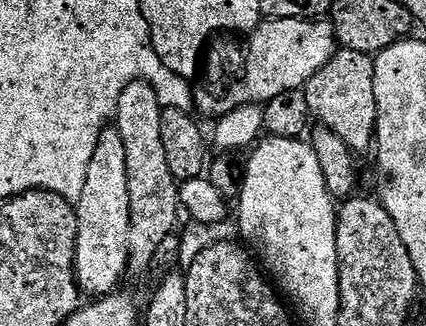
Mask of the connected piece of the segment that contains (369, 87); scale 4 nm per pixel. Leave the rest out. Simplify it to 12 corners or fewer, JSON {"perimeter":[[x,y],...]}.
{"perimeter":[[338,49],[303,88],[354,155],[377,133],[374,59]]}

